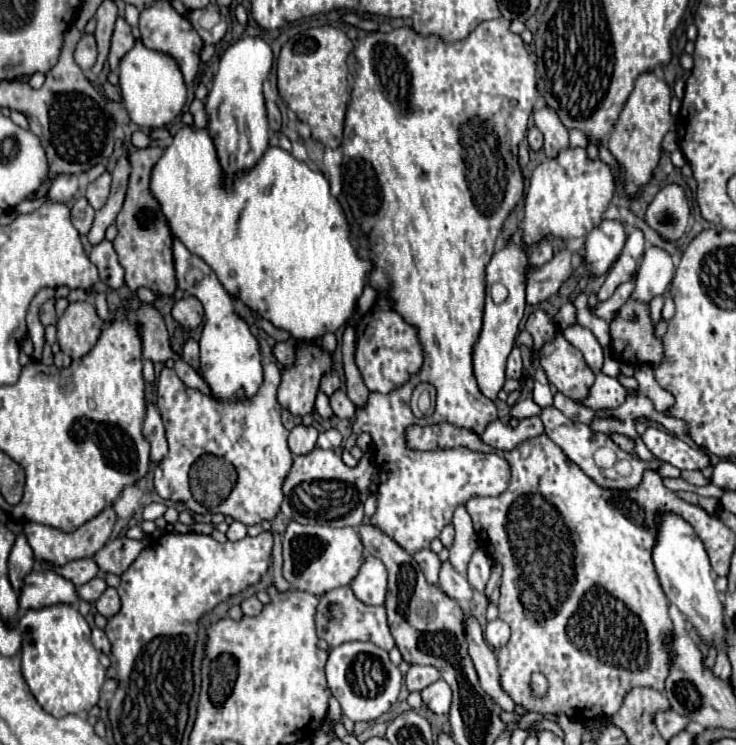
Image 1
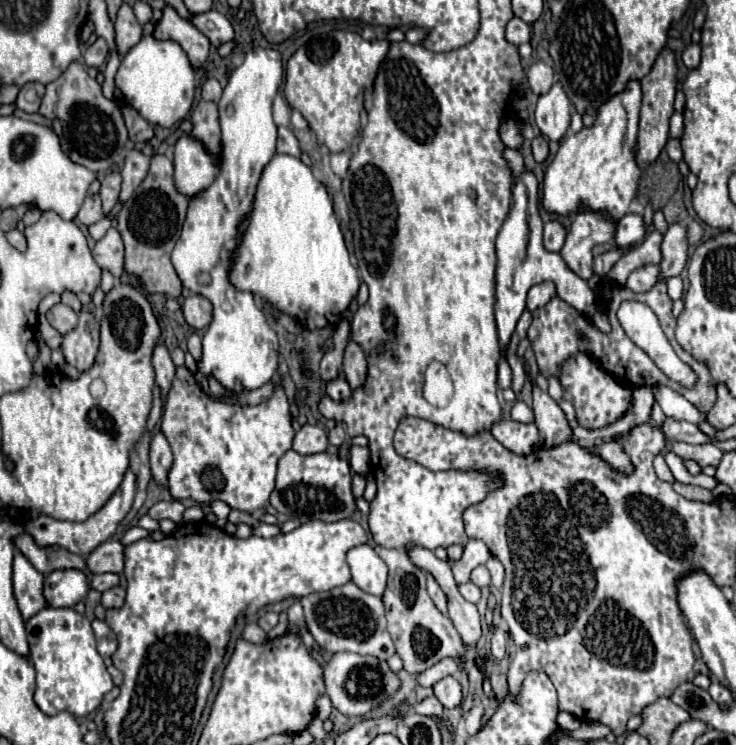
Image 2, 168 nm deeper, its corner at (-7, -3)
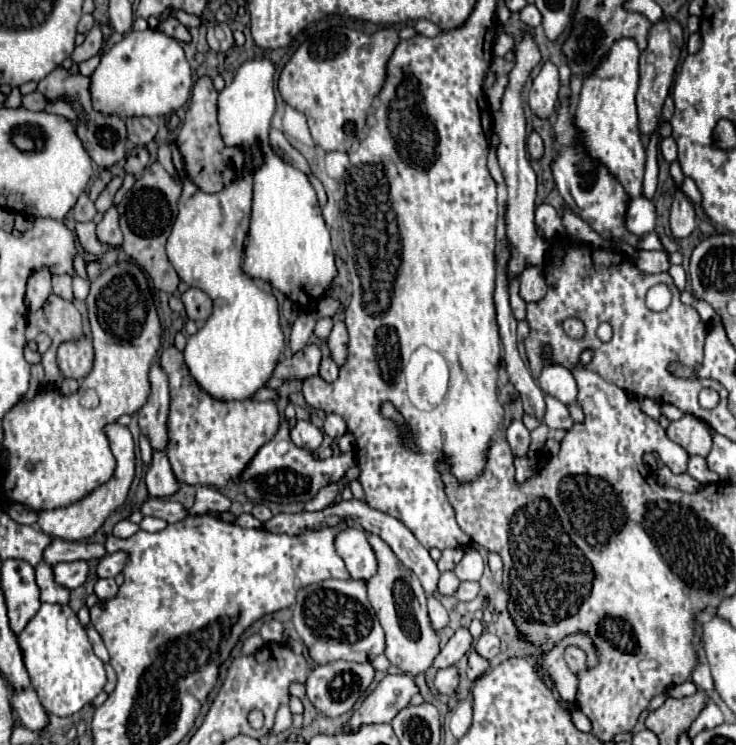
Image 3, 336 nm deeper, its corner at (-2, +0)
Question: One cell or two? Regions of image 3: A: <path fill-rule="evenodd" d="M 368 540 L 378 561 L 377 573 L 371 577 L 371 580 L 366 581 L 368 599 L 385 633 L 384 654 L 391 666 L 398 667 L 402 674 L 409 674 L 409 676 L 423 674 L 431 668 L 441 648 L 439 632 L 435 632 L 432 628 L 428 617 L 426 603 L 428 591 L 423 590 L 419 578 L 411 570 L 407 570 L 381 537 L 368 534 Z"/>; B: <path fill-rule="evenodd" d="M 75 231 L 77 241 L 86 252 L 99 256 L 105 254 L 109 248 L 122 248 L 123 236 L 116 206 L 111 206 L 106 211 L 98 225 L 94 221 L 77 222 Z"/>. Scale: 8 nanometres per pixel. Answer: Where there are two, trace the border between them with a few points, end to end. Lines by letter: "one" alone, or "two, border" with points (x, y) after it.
A: one
B: two, border (96, 225), (96, 236), (108, 248)

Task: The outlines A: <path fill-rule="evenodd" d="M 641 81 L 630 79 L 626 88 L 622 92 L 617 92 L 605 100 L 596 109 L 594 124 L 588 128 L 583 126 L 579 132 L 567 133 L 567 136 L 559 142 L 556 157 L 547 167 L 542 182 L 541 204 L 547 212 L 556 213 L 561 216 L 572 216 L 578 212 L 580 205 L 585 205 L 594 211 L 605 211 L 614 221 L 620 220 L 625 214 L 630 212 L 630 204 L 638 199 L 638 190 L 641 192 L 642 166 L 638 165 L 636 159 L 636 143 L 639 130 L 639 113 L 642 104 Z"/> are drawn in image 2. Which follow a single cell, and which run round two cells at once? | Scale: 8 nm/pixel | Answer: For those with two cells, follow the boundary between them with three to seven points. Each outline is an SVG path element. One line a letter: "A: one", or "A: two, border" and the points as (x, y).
A: one

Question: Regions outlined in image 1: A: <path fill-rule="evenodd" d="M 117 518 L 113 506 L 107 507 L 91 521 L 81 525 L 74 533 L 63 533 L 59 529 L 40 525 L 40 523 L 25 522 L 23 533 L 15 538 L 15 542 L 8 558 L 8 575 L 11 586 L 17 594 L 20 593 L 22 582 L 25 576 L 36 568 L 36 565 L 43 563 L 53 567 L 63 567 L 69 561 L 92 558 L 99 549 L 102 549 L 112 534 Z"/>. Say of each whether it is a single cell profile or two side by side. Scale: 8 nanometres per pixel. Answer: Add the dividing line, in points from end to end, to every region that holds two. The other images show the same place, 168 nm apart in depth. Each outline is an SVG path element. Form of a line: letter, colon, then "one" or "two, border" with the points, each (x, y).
A: two, border (23, 533), (32, 550), (33, 558), (37, 563)

